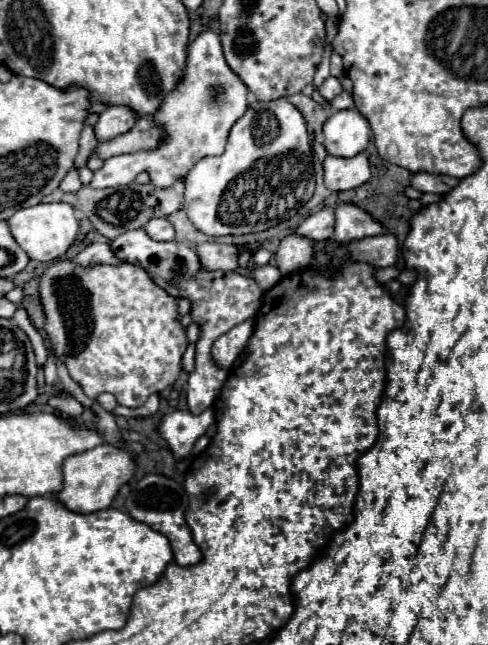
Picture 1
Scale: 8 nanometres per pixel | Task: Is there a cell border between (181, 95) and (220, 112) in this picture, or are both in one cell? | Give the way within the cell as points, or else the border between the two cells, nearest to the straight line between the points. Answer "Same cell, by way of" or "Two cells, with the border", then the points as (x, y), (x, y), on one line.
Same cell, by way of (202, 97)

